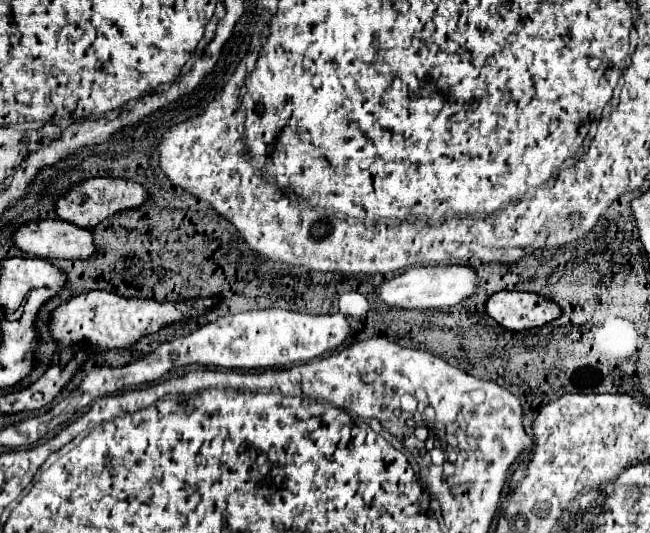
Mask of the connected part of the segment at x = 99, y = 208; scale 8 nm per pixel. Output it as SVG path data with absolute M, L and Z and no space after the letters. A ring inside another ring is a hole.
M92 177L76 183L70 193L58 195L54 209L56 215L64 221L76 223L78 227L94 227L96 223L104 221L108 215L114 215L124 207L138 207L140 203L144 203L144 197L148 197L148 193L134 181L124 181L114 177Z

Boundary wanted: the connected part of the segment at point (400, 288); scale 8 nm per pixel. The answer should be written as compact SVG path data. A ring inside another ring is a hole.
M422 267L422 269L408 269L402 275L396 275L384 281L376 289L378 301L388 307L400 309L428 309L428 307L452 307L464 297L476 291L476 273L470 267Z

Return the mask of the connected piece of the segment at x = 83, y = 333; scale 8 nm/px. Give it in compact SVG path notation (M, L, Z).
M88 291L72 297L70 301L58 305L50 313L50 335L54 337L58 347L68 347L76 343L90 343L92 347L116 349L130 347L142 335L156 333L160 327L174 323L188 315L198 315L216 305L216 299L196 299L192 303L156 303L152 299L120 299L108 291Z

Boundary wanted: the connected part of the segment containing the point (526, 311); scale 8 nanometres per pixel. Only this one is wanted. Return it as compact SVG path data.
M498 291L486 301L486 313L510 331L524 331L540 327L560 315L560 309L536 295L520 291Z

